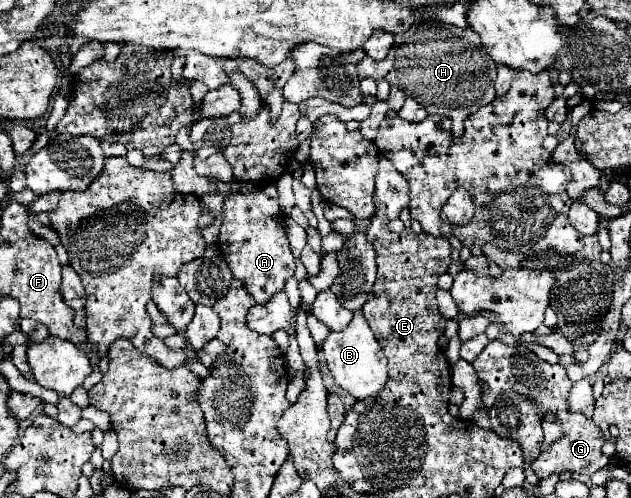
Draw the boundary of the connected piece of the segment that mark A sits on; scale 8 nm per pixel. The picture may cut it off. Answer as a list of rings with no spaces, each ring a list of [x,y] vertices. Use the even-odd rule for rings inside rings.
[[[257,185],[257,191],[231,193],[223,203],[225,221],[219,231],[219,249],[229,263],[231,273],[241,279],[257,303],[269,301],[275,293],[283,291],[283,285],[295,271],[295,257],[289,249],[289,239],[283,227],[283,213],[277,199],[265,195],[263,187]]]

